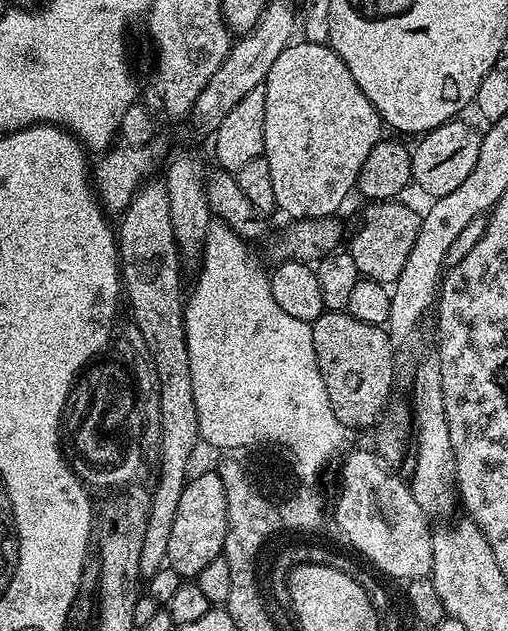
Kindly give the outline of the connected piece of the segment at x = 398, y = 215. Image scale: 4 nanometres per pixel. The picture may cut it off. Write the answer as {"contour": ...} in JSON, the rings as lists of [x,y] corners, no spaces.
{"contour":[[[373,201],[366,206],[369,208],[361,219],[361,228],[347,244],[349,256],[355,260],[355,269],[359,269],[361,278],[392,285],[399,273],[403,273],[403,265],[407,265],[407,257],[411,257],[411,249],[415,246],[415,237],[419,237],[422,212],[401,202]]]}

